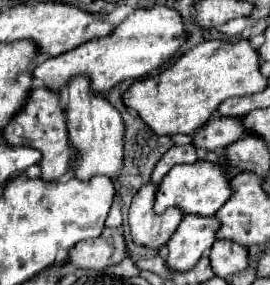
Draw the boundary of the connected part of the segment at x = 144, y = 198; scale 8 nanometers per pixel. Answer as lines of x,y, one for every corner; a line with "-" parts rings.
150,181
146,183
136,195
130,205
130,233
132,239
140,245
148,247
162,247
170,239
170,235
180,225
184,213
178,213
178,209
166,209
166,213
156,215
154,213
154,193
156,185

